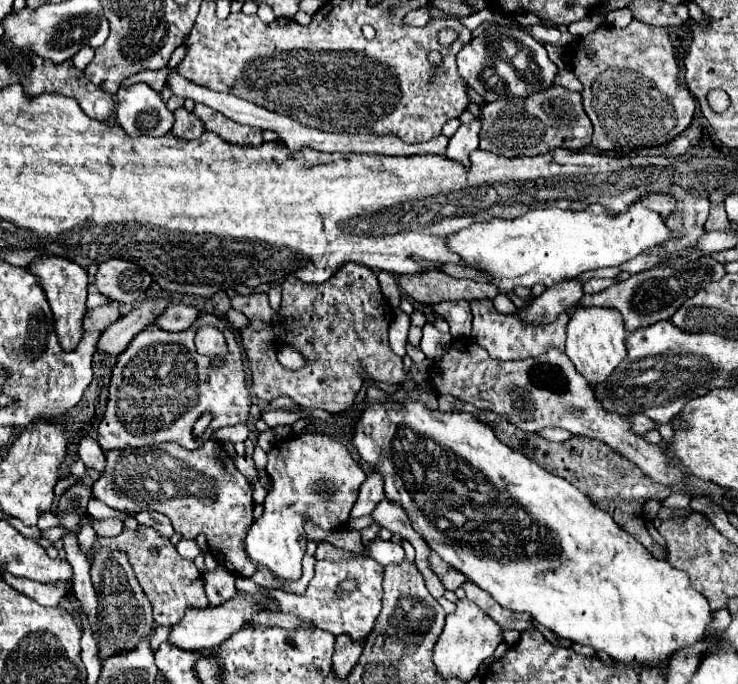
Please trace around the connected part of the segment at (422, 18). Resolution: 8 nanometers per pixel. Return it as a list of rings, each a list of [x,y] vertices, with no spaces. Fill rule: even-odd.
[[[425,7],[423,9],[415,9],[415,11],[409,11],[407,17],[405,17],[405,23],[407,25],[413,25],[413,27],[423,27],[429,21],[431,21],[431,13]]]

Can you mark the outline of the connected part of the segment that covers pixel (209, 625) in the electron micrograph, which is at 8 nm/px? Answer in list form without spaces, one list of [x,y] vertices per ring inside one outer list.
[[[237,593],[231,601],[225,601],[223,605],[217,605],[217,607],[205,607],[205,609],[187,607],[187,613],[183,615],[183,619],[171,627],[167,643],[177,645],[179,649],[189,649],[189,651],[215,649],[235,631],[245,627],[251,621],[251,617],[263,609],[277,609],[277,605],[273,599],[267,599],[263,595],[249,595],[249,593]]]

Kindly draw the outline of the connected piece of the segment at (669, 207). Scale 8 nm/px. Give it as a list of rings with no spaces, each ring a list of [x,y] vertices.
[[[647,193],[641,197],[641,203],[647,205],[649,209],[657,211],[663,217],[667,217],[669,213],[675,211],[675,199],[671,193]]]

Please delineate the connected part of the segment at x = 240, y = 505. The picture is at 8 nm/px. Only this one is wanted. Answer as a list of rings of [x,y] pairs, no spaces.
[[[207,441],[195,451],[187,451],[175,443],[149,445],[137,449],[111,449],[107,453],[105,471],[93,485],[93,497],[109,505],[111,509],[117,509],[127,515],[139,511],[157,511],[169,517],[173,529],[181,535],[181,539],[195,539],[199,533],[203,533],[207,537],[209,553],[217,559],[219,565],[231,569],[231,573],[235,573],[237,577],[251,577],[255,573],[257,563],[247,555],[243,547],[243,537],[247,535],[247,529],[253,523],[253,489],[249,481],[237,471],[233,459],[225,453],[223,445],[215,441]]]

